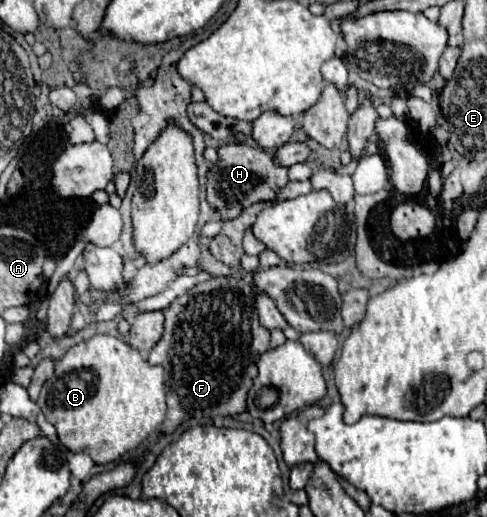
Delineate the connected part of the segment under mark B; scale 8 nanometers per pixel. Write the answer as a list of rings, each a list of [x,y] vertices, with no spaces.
[[[94,335],[92,339],[74,345],[58,363],[54,375],[44,383],[38,405],[46,419],[56,427],[60,443],[72,453],[88,453],[94,463],[104,465],[120,459],[124,453],[136,449],[150,433],[158,431],[166,417],[164,369],[148,365],[140,351],[110,335]]]

